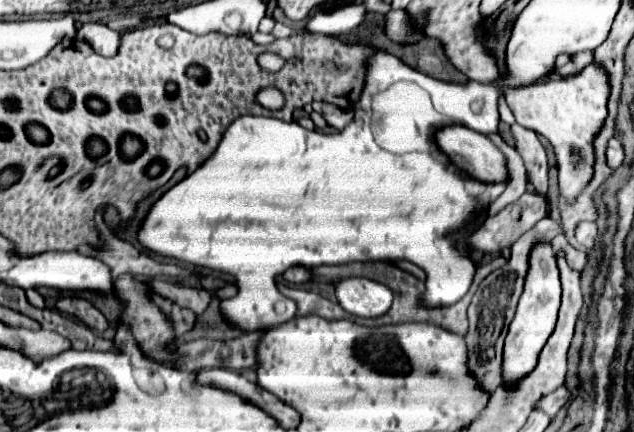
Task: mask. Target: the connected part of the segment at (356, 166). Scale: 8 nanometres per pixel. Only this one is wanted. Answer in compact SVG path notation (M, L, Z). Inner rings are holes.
M357 108L357 112L355 112L355 120L343 130L343 132L335 132L335 134L321 134L321 132L317 132L317 130L305 130L303 126L299 126L297 122L283 122L283 120L279 120L279 118L265 118L265 116L239 116L235 122L231 122L231 126L225 130L225 134L223 134L223 140L219 142L219 148L213 152L213 156L201 166L201 168L197 168L189 178L185 178L185 180L181 180L179 184L175 184L171 190L167 190L157 202L155 202L155 206L151 208L151 212L147 214L147 218L145 218L145 224L143 224L143 228L139 230L139 242L149 250L149 252L153 252L153 254L159 254L159 256L163 256L163 258L173 258L173 260L179 260L179 262L187 262L187 264L193 264L193 266L205 266L205 268L211 268L211 270L221 270L221 272L231 272L235 278L237 278L237 284L239 284L239 292L237 292L237 296L233 298L233 300L225 300L223 304L221 304L221 312L223 312L223 316L225 316L225 320L229 322L229 324L233 324L233 326L239 326L239 328L243 328L243 330L251 330L251 332L255 332L255 330L265 330L265 328L271 328L271 326L275 326L275 324L283 324L283 322L287 322L287 320L291 320L291 318L295 318L295 314L297 314L297 304L293 302L293 300L287 300L279 290L277 290L277 286L275 286L275 276L277 274L281 274L281 272L285 272L287 268L291 268L291 266L309 266L309 268L315 268L315 266L323 266L323 264L347 264L347 262L357 262L357 260L361 260L361 262L375 262L375 260L409 260L409 262L413 262L413 264L417 264L419 268L423 268L425 270L425 274L427 274L427 284L425 284L425 291L422 296L423 304L425 306L429 306L430 308L434 307L443 307L449 306L449 304L455 304L455 302L459 302L465 294L467 294L467 290L471 288L471 284L473 284L473 278L475 278L475 270L477 270L477 266L475 266L475 260L471 258L471 252L469 250L457 250L455 246L453 246L454 239L458 238L462 232L462 240L466 240L469 236L471 236L474 232L465 232L465 222L469 222L471 218L473 218L473 214L475 212L481 211L481 226L483 225L484 220L487 218L487 208L483 209L483 206L489 204L489 202L483 202L483 200L479 200L479 194L481 194L481 184L489 184L484 183L469 175L459 173L459 170L453 166L453 164L445 164L445 162L439 162L439 160L435 160L431 154L427 154L427 152L407 152L407 154L391 154L391 152L387 152L387 150L383 150L383 148L379 148L377 146L377 142L375 142L375 138L373 138L373 130L371 130L371 114L367 112L367 110L361 110L361 108Z

